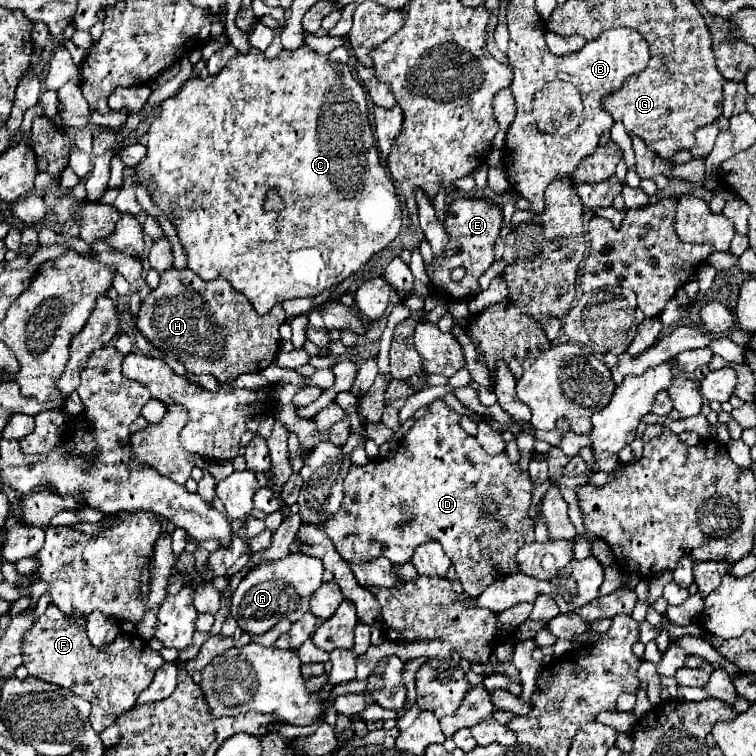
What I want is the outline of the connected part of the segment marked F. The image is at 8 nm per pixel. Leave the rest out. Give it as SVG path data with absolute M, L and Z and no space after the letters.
M50 605L22 641L24 667L32 677L70 689L82 699L92 703L90 723L100 734L114 723L114 719L136 705L138 695L148 689L156 669L164 663L158 651L150 649L136 633L122 633L106 649L98 649L86 635L86 623L72 623L72 615L62 613L56 605Z

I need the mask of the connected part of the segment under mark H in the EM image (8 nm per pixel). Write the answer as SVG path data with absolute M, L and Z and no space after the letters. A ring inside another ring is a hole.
M168 269L160 275L160 283L156 289L140 305L140 313L136 315L136 329L162 353L178 357L186 371L194 375L214 375L220 383L228 381L226 369L234 369L236 377L242 373L264 371L270 367L280 351L280 335L278 327L286 321L284 309L276 305L270 313L258 315L248 299L238 291L228 287L226 279L202 281L196 273L188 269ZM196 341L224 341L222 351L214 351L212 355L202 355L200 345Z

